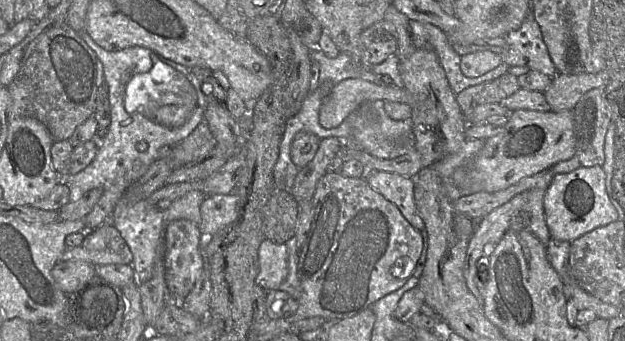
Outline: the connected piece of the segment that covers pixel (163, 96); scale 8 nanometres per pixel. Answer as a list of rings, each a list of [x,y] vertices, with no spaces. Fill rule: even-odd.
[[[86,32],[78,34],[103,64],[104,78],[109,90],[111,122],[106,136],[99,142],[99,148],[93,161],[75,175],[60,177],[69,188],[70,202],[79,200],[86,192],[95,188],[106,190],[112,185],[129,186],[132,184],[143,176],[158,159],[161,148],[173,147],[178,144],[204,121],[206,108],[206,97],[201,90],[200,81],[191,73],[189,68],[144,47],[107,51],[97,45]],[[135,160],[140,160],[143,163],[138,172],[133,171]]]

